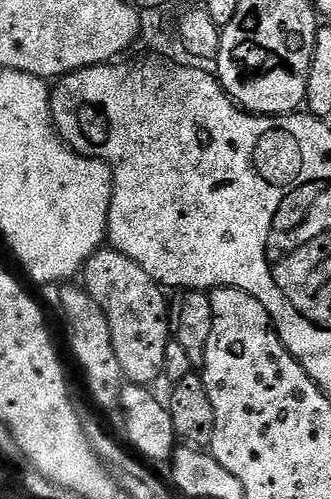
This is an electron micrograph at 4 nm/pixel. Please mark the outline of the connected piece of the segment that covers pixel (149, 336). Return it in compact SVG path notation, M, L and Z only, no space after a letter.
M113 247L97 249L89 257L86 268L80 274L80 281L86 293L100 303L108 319L120 373L122 369L127 382L153 386L153 381L163 376L168 343L172 339L172 309L166 306L167 294L163 286L154 281L152 275L140 267L140 263L132 263L128 255Z

